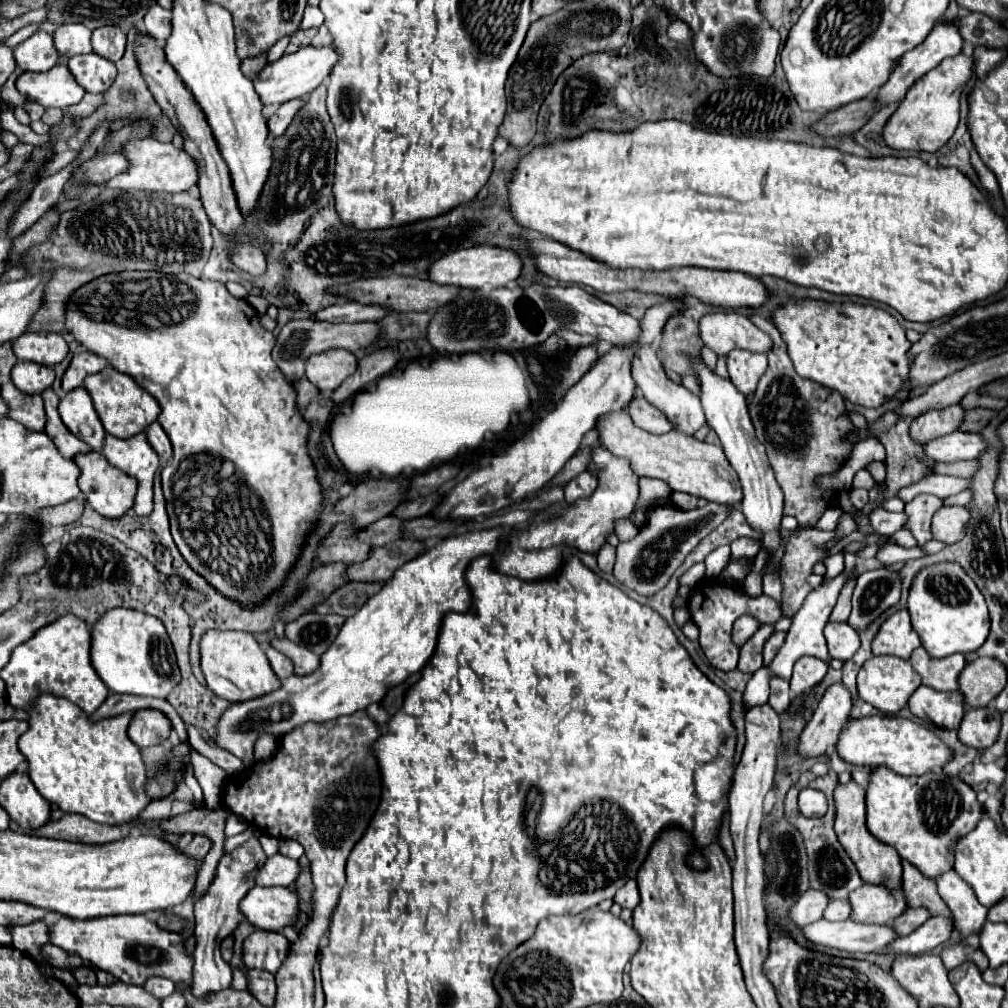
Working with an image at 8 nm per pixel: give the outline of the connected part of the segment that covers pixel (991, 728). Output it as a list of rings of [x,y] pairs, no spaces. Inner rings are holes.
[[[995,707],[969,709],[959,725],[959,741],[973,749],[987,749],[997,741],[1001,729],[1001,711]]]

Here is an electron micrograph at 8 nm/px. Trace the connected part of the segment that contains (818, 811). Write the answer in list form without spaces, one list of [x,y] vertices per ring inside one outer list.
[[[803,789],[799,793],[799,811],[805,817],[821,817],[827,811],[827,799],[817,789]]]

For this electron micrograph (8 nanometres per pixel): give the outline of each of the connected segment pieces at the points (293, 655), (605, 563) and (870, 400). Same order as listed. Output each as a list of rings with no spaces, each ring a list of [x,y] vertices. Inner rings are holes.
[[[273,637],[269,641],[269,645],[277,651],[281,651],[283,655],[287,655],[293,661],[293,667],[295,667],[297,675],[307,675],[307,673],[311,673],[319,667],[319,657],[315,653],[311,653],[309,649],[303,649],[301,645],[295,645],[287,637],[281,637],[281,639]]]
[[[605,543],[599,553],[597,553],[597,561],[599,561],[599,569],[605,571],[605,573],[611,573],[613,571],[613,565],[615,565],[615,547],[611,547],[609,543]]]
[[[789,299],[785,305],[781,305],[781,307],[777,307],[777,309],[773,311],[771,321],[773,321],[773,325],[779,329],[783,341],[785,341],[785,345],[787,345],[787,355],[791,357],[795,371],[797,371],[801,377],[805,377],[805,379],[811,379],[811,381],[817,381],[817,383],[821,383],[821,385],[825,385],[825,387],[837,389],[837,391],[839,391],[845,399],[849,399],[851,403],[857,403],[857,405],[863,405],[863,407],[879,407],[885,399],[893,399],[893,395],[899,391],[901,383],[905,381],[905,377],[907,377],[907,373],[909,373],[907,351],[909,351],[911,343],[909,343],[907,337],[905,337],[905,329],[897,323],[895,317],[891,317],[887,311],[883,311],[883,309],[879,309],[879,307],[859,305],[859,303],[853,303],[853,301],[849,301],[849,303],[829,303],[829,301],[823,301],[823,299],[797,299],[797,301]]]

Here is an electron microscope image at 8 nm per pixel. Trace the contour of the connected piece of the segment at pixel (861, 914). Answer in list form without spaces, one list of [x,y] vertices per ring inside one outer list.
[[[861,885],[849,895],[851,921],[865,925],[887,925],[907,909],[907,901],[901,889],[889,891],[881,885]]]

